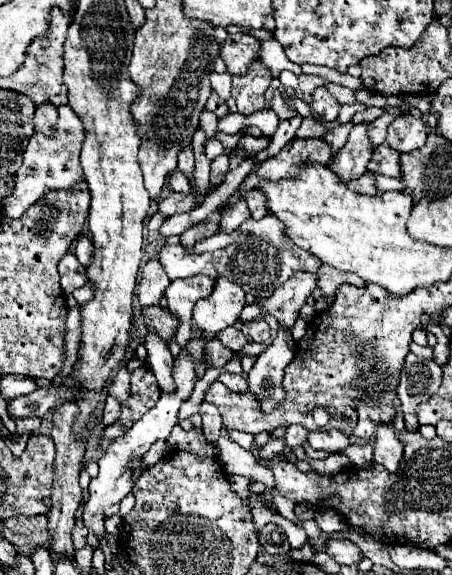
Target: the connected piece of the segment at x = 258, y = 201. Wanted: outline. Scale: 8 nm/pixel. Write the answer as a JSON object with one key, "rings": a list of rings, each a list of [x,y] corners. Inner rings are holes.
{"rings":[[[258,189],[246,191],[246,193],[242,195],[242,199],[246,201],[252,219],[262,219],[264,215],[268,215],[268,213],[266,213],[266,199],[262,199],[262,195],[258,195]]]}

